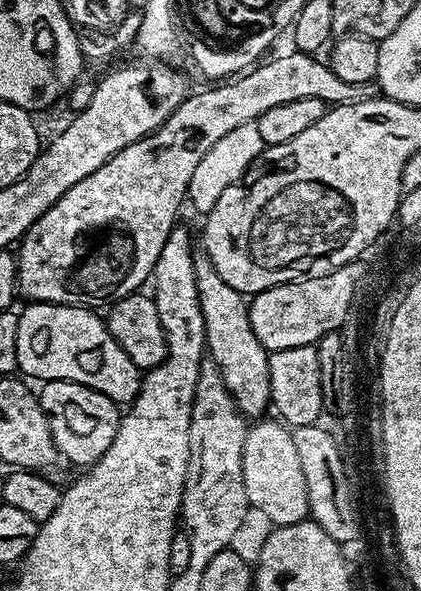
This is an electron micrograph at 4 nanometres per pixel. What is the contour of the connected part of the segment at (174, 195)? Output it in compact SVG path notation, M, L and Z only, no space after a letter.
M290 53L280 58L268 57L222 84L208 85L211 86L208 90L188 93L187 99L176 108L173 116L169 116L169 120L165 120L165 124L137 140L137 144L121 148L121 152L101 164L97 172L73 184L73 188L69 188L69 192L53 204L53 208L49 208L28 228L18 243L18 293L22 297L24 294L31 302L88 308L106 307L136 293L142 287L139 285L155 273L157 256L161 256L161 248L165 248L165 240L169 240L169 232L177 224L178 218L175 217L179 209L185 206L189 180L193 180L197 164L205 160L205 152L209 152L209 148L213 148L225 132L233 132L233 128L241 128L241 124L255 123L265 112L269 112L269 108L277 108L277 104L289 104L293 100L316 98L325 104L344 106L376 97L374 85L345 84L345 80L336 76L326 61L318 62L318 57L309 54Z

